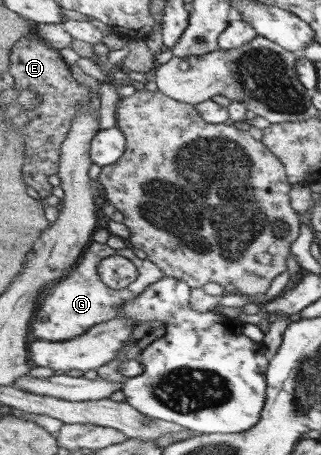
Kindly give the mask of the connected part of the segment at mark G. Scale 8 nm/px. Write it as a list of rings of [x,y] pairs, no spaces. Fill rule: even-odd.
[[[94,241],[82,254],[82,258],[80,258],[75,268],[70,271],[70,274],[67,274],[58,284],[52,285],[42,298],[31,324],[33,334],[38,339],[52,342],[76,338],[81,334],[87,333],[92,327],[96,327],[98,323],[105,323],[120,316],[124,305],[128,304],[130,300],[134,300],[134,298],[142,296],[148,288],[152,288],[154,284],[164,280],[165,276],[165,272],[154,262],[149,259],[140,260],[134,254],[132,247],[115,250],[108,244]],[[110,256],[124,256],[124,258],[134,262],[134,265],[138,268],[139,275],[131,286],[116,290],[108,287],[100,279],[98,266],[100,266],[102,260]]]

